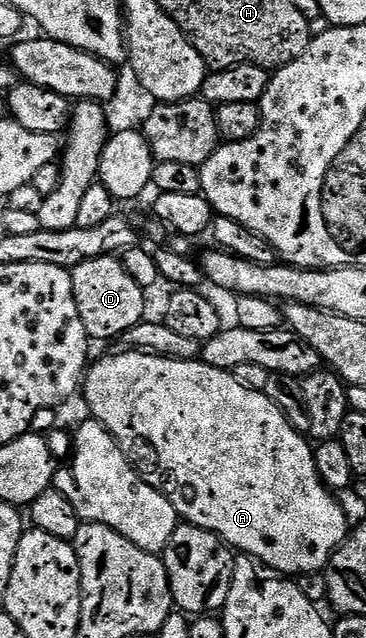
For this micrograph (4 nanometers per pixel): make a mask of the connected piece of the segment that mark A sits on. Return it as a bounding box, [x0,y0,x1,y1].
[84,351,348,574]

